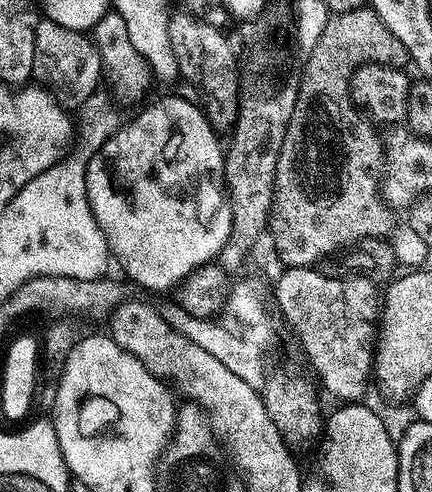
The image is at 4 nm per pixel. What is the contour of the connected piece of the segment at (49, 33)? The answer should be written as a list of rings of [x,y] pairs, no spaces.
[[[49,20],[37,21],[34,32],[33,75],[51,90],[65,108],[83,107],[102,82],[102,63],[95,41],[85,31],[72,31]]]

